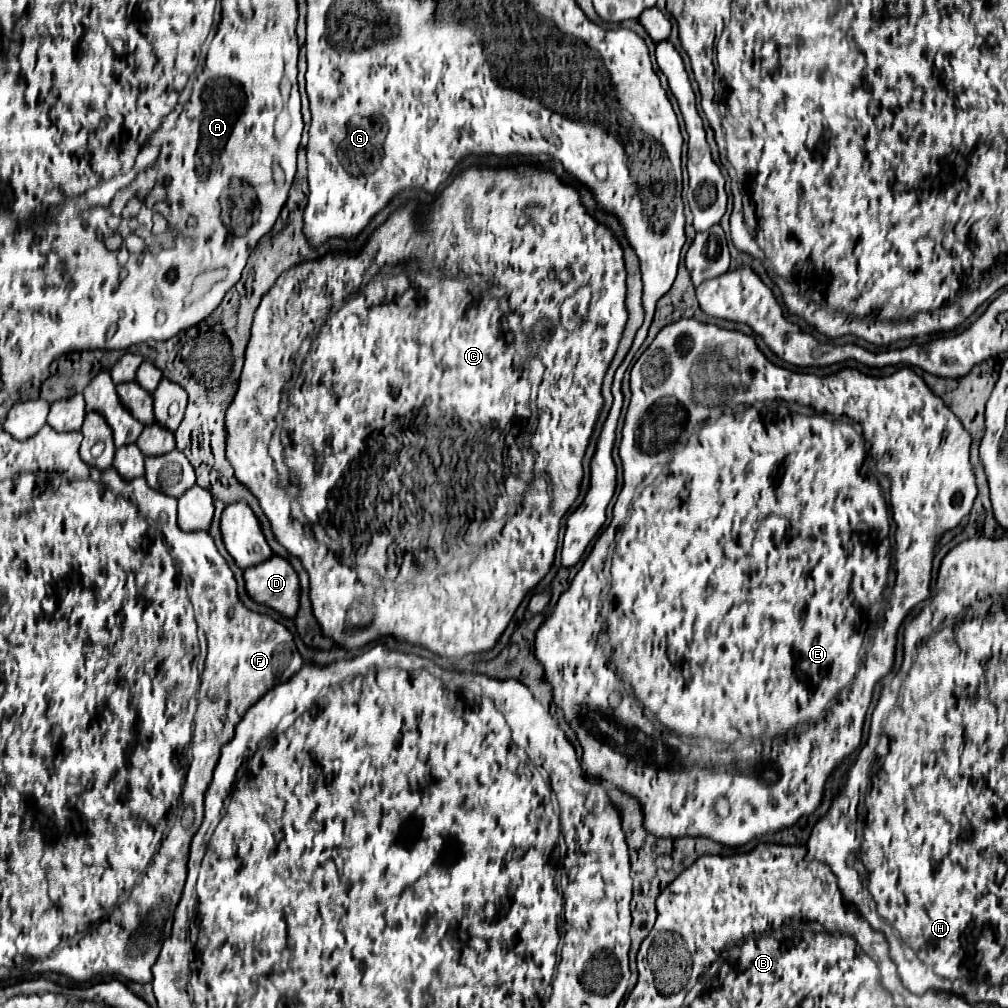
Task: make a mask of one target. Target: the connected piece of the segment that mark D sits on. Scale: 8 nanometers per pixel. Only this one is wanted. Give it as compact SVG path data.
M273 556L245 570L245 588L255 602L293 618L299 610L299 578L287 558Z

